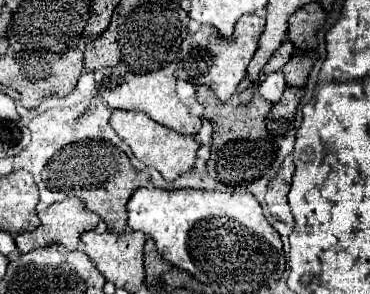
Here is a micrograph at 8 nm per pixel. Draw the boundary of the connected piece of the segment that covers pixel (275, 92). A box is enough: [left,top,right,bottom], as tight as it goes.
[258,71,286,103]

